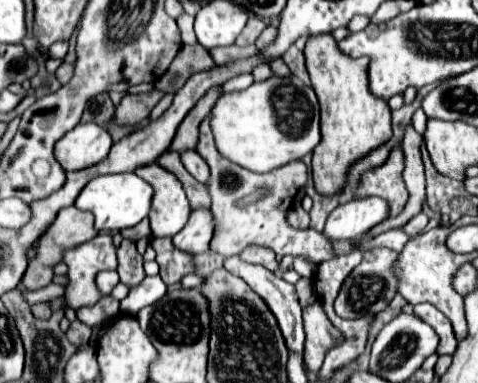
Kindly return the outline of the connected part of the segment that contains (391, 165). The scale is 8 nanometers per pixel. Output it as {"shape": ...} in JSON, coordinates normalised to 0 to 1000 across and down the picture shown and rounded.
{"shape":[[[826,379],[801,431],[755,457],[751,488],[743,493],[743,520],[801,514],[814,535],[814,561],[839,556],[856,514],[843,473],[843,436],[847,436],[843,389],[839,379]]]}

